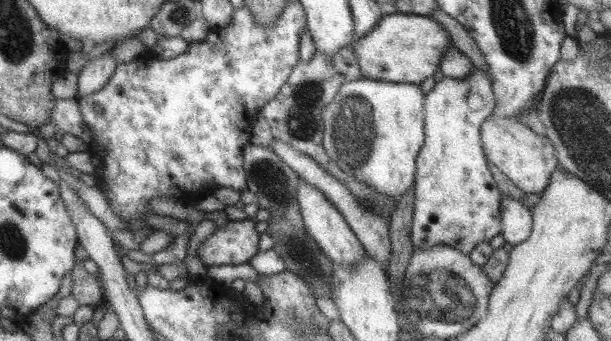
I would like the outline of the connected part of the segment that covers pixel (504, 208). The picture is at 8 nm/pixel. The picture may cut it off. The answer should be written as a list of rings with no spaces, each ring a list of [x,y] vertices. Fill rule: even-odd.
[[[502,195],[500,199],[502,215],[501,233],[505,242],[511,245],[525,241],[533,229],[533,214],[521,201],[508,195]]]

